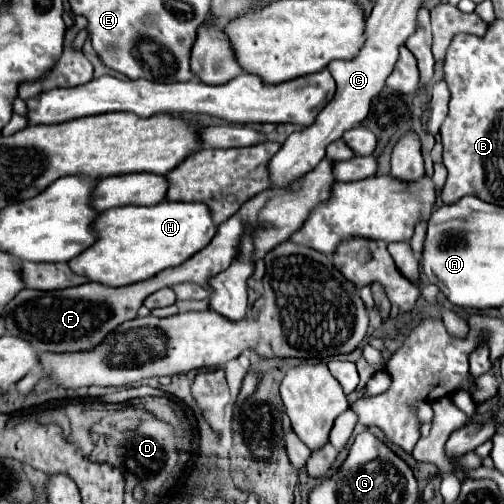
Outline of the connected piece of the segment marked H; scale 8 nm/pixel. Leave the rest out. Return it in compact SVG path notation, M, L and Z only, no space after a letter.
M160 202L156 206L122 206L110 208L94 220L96 242L68 264L74 274L86 276L90 282L120 288L148 280L164 268L178 266L192 254L200 252L212 236L216 226L210 212L200 202Z

